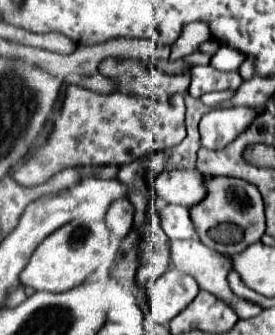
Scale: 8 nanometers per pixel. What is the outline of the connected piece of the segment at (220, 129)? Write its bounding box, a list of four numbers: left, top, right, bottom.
[200,107,258,149]

